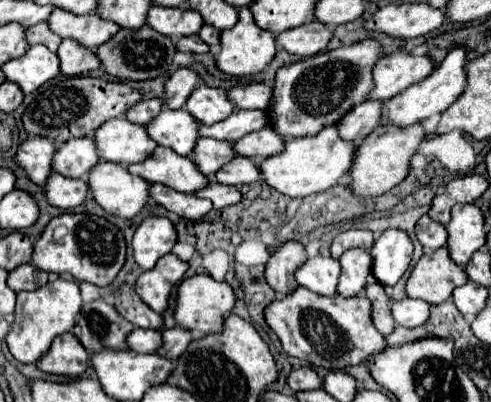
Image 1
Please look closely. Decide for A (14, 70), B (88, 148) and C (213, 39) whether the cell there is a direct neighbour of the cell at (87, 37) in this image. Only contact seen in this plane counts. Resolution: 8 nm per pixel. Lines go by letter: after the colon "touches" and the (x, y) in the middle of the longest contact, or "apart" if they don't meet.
A: apart
B: apart
C: apart

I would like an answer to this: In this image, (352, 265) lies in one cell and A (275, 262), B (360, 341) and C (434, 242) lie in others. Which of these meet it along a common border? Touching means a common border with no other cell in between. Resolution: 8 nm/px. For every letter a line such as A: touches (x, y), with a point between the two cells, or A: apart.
A: apart
B: touches (348, 296)
C: apart

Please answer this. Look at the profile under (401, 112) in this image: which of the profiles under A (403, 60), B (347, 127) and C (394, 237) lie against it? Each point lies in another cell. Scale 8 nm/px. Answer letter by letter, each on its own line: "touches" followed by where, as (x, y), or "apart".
A: touches (412, 84)
B: touches (381, 111)
C: apart

